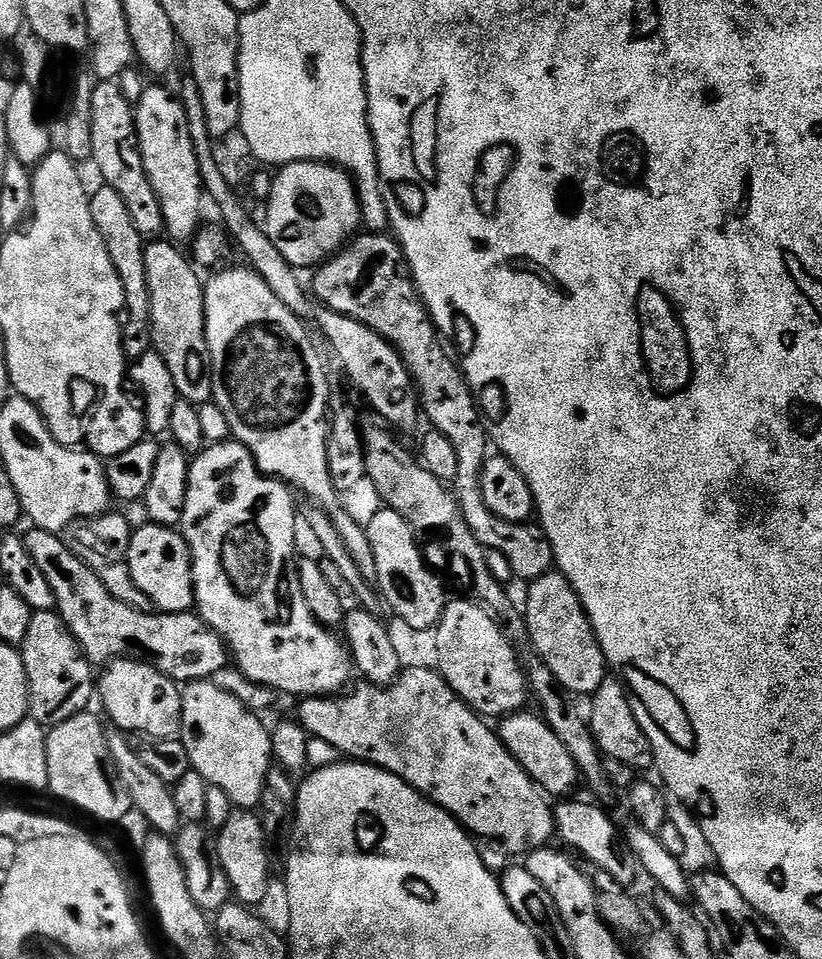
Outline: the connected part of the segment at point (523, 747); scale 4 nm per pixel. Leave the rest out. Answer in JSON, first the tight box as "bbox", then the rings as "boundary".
{"bbox":[498,710,582,798],"boundary":[[[521,710],[499,721],[498,735],[506,746],[508,753],[516,759],[518,766],[526,770],[533,784],[549,797],[564,798],[576,783],[581,783],[582,777],[574,758],[566,750],[565,744],[554,734],[554,730],[535,711]]]}

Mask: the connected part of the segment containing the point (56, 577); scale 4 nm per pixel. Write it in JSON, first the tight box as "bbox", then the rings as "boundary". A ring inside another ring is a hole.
{"bbox":[22,526,230,682],"boundary":[[[35,526],[29,527],[28,533],[23,533],[22,539],[26,546],[26,554],[34,558],[38,565],[38,570],[46,577],[46,582],[50,582],[50,590],[54,590],[56,595],[55,611],[59,612],[64,625],[70,630],[73,638],[79,642],[84,656],[94,666],[104,666],[113,660],[122,660],[125,658],[135,658],[145,661],[156,668],[163,676],[170,677],[177,682],[191,682],[193,680],[207,680],[215,677],[215,672],[223,670],[227,664],[230,664],[230,653],[221,640],[218,633],[213,632],[199,615],[191,611],[186,612],[162,612],[153,610],[150,612],[139,612],[126,602],[118,602],[114,594],[102,586],[98,574],[86,566],[72,551],[66,546],[66,542],[55,532],[47,532]]]}

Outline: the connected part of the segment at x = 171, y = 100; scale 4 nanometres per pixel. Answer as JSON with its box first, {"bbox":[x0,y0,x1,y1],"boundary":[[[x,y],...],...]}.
{"bbox":[135,87,204,242],"boundary":[[[145,87],[140,100],[135,101],[136,113],[136,141],[140,144],[142,166],[150,178],[150,186],[154,194],[160,199],[164,231],[167,239],[172,242],[191,241],[201,225],[200,207],[204,204],[204,180],[200,177],[202,162],[194,154],[194,142],[190,138],[190,122],[186,118],[186,110],[179,95],[168,88]]]}

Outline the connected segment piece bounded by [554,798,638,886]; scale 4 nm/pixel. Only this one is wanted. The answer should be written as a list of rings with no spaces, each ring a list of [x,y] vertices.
[[[565,799],[555,805],[556,836],[564,839],[569,844],[569,846],[567,845],[569,849],[577,848],[583,859],[599,866],[619,884],[631,886],[630,884],[635,882],[636,876],[638,877],[638,865],[634,854],[627,846],[621,829],[620,832],[616,829],[615,822],[599,808],[599,803],[587,804],[584,800],[572,799]]]

